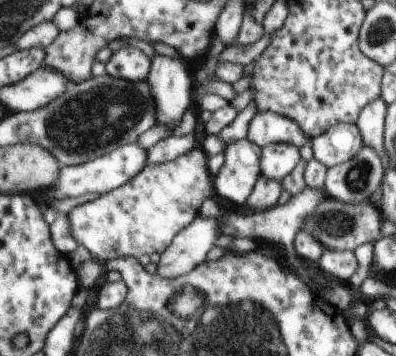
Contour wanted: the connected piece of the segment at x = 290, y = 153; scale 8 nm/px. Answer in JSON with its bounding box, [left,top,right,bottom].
[260,144,300,182]

